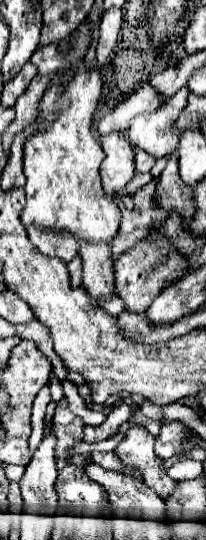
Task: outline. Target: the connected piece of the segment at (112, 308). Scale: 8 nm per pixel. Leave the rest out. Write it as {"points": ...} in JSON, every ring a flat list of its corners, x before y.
{"points":[[113,295,113,297,109,297,109,299,101,299,99,307,101,307,103,311,107,311,111,317,117,317,117,315,125,309,125,305,121,303,121,299,119,299,117,295]]}

